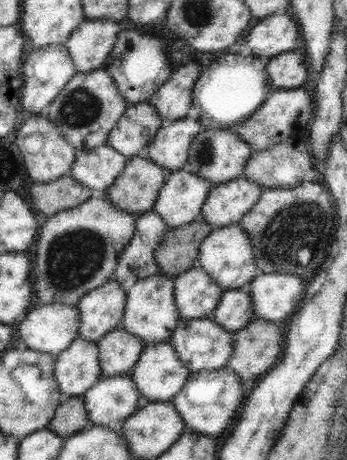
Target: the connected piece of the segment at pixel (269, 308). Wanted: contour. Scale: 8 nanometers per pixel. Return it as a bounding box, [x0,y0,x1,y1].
[247,273,306,323]

